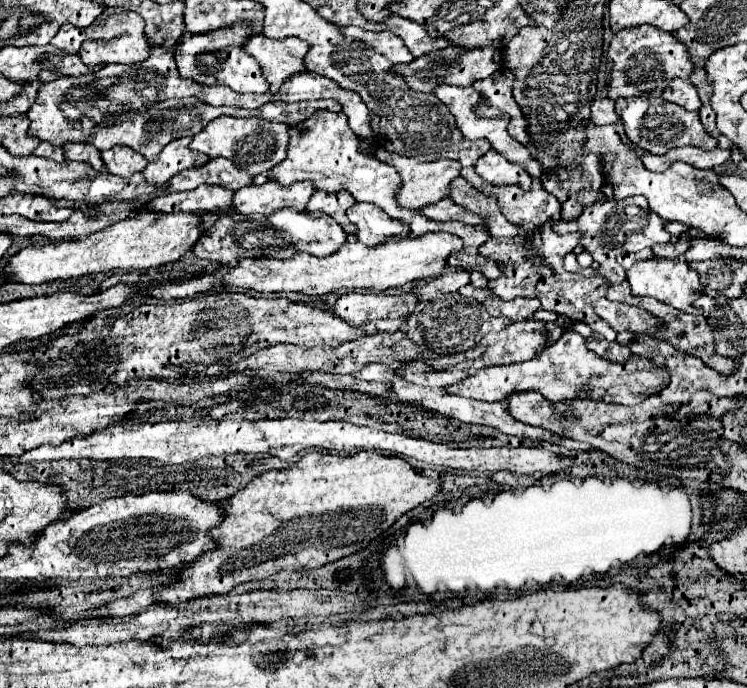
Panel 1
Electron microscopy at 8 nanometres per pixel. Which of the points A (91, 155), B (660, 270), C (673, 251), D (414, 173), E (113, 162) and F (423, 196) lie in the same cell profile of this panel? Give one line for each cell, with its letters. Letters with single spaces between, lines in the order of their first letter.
A
B
C
D F
E

